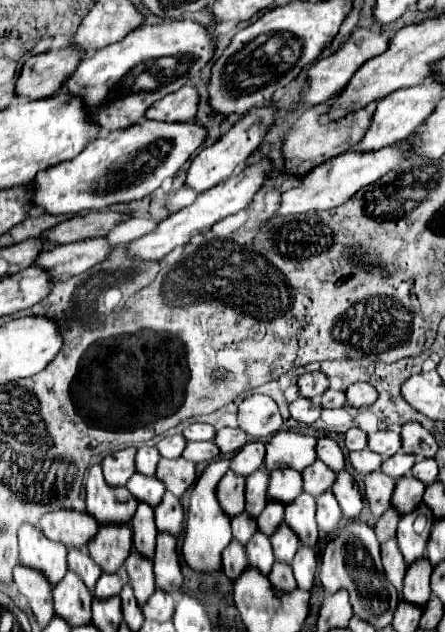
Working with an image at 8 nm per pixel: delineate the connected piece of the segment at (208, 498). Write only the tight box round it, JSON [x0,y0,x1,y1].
[182,457,232,571]

